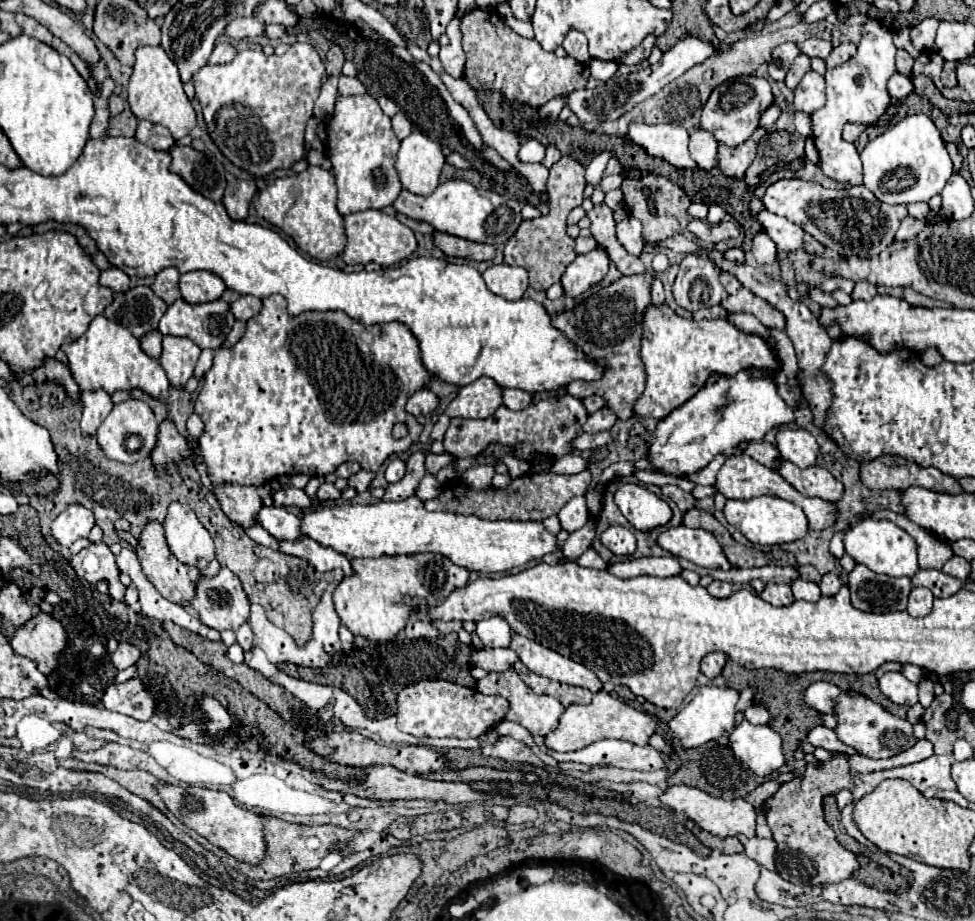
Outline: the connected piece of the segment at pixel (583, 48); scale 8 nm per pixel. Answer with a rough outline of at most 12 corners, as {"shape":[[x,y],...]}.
{"shape":[[570,30],[562,48],[578,62],[588,62],[588,40]]}

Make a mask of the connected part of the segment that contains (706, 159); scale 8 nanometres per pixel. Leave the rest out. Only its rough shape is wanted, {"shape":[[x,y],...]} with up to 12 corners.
{"shape":[[696,128],[690,134],[690,154],[710,170],[718,164],[716,138]]}

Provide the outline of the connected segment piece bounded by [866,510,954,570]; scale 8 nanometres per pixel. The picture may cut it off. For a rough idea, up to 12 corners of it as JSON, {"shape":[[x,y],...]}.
{"shape":[[880,510],[866,516],[888,518],[918,544],[922,570],[940,570],[954,556],[948,544],[924,532],[904,514]]}

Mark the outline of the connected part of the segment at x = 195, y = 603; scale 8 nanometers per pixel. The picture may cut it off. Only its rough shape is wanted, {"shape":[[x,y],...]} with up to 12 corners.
{"shape":[[238,576],[198,578],[192,608],[206,626],[236,632],[250,616]]}

